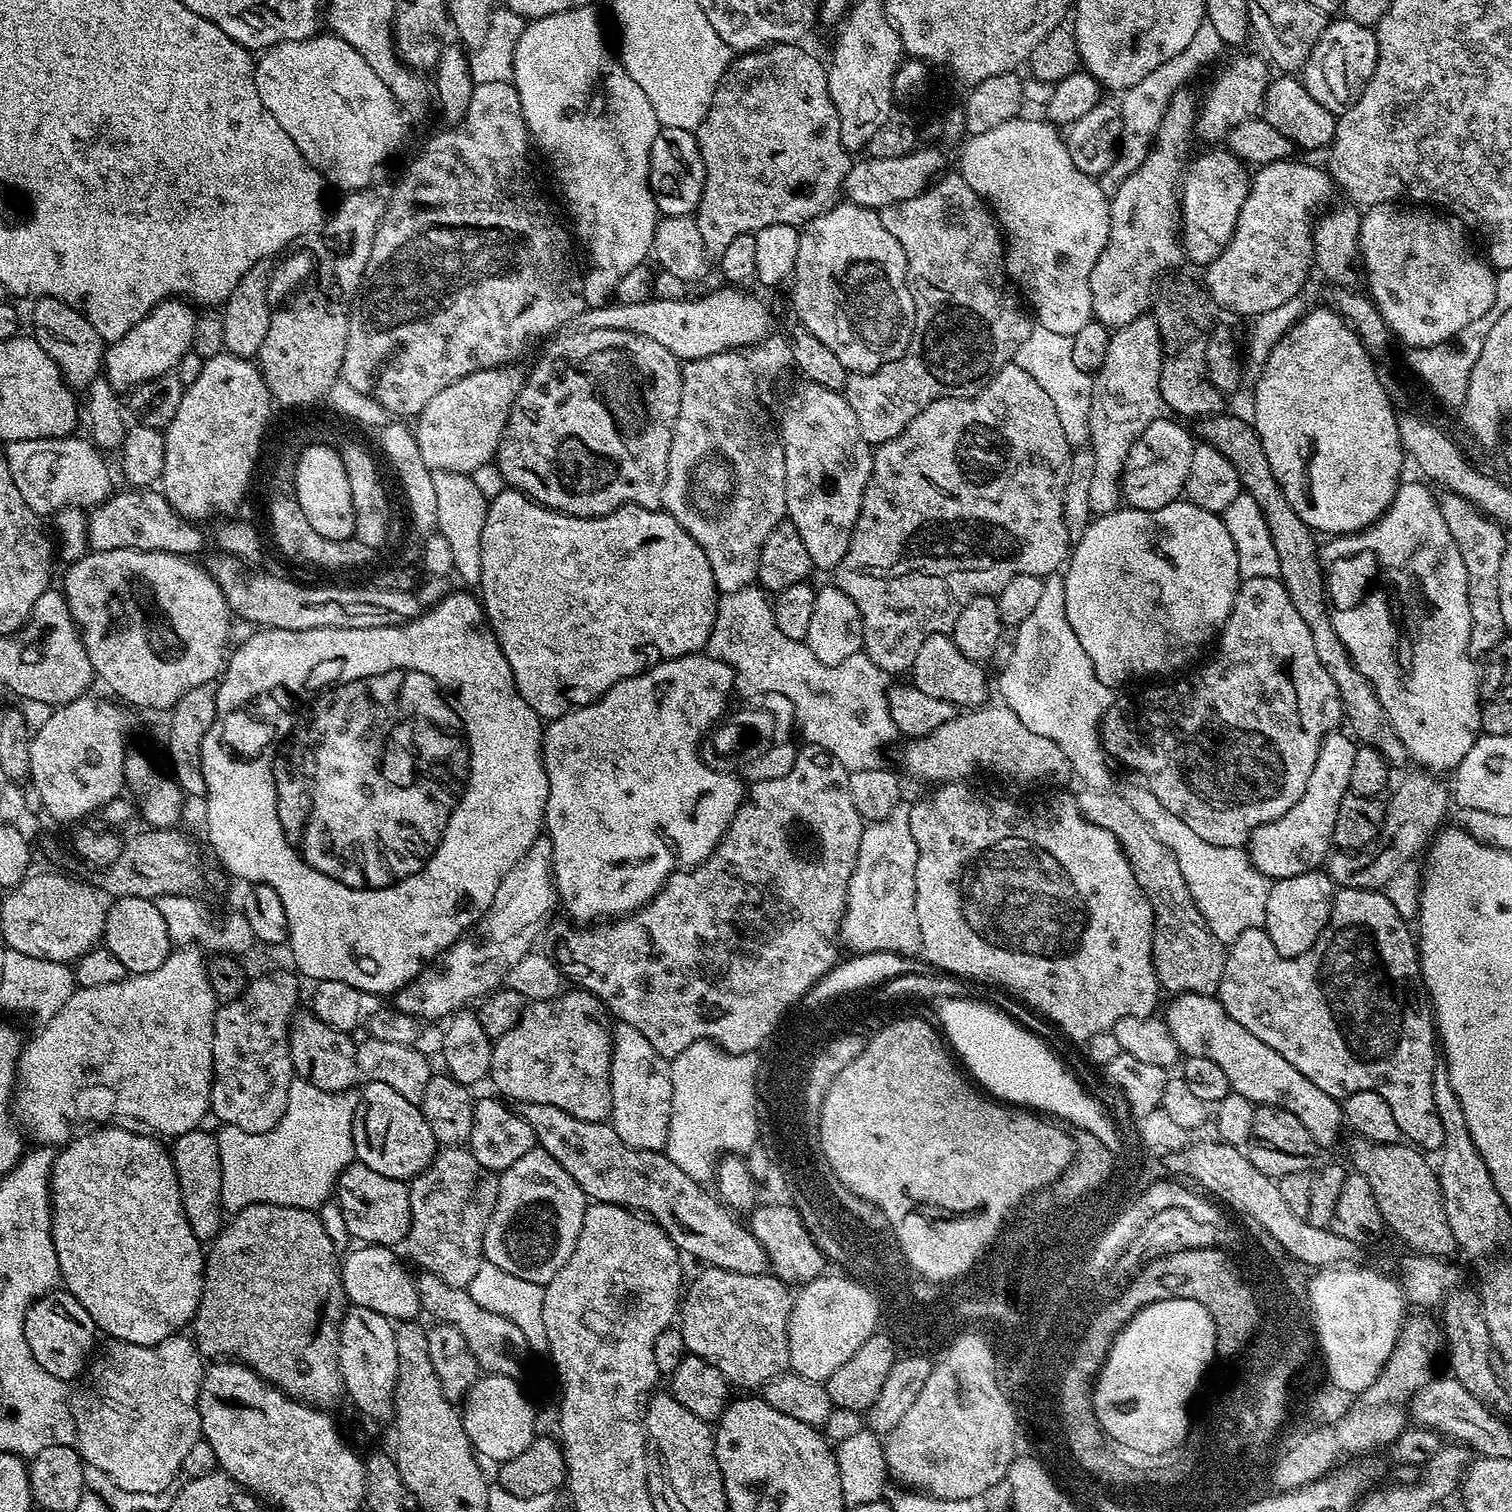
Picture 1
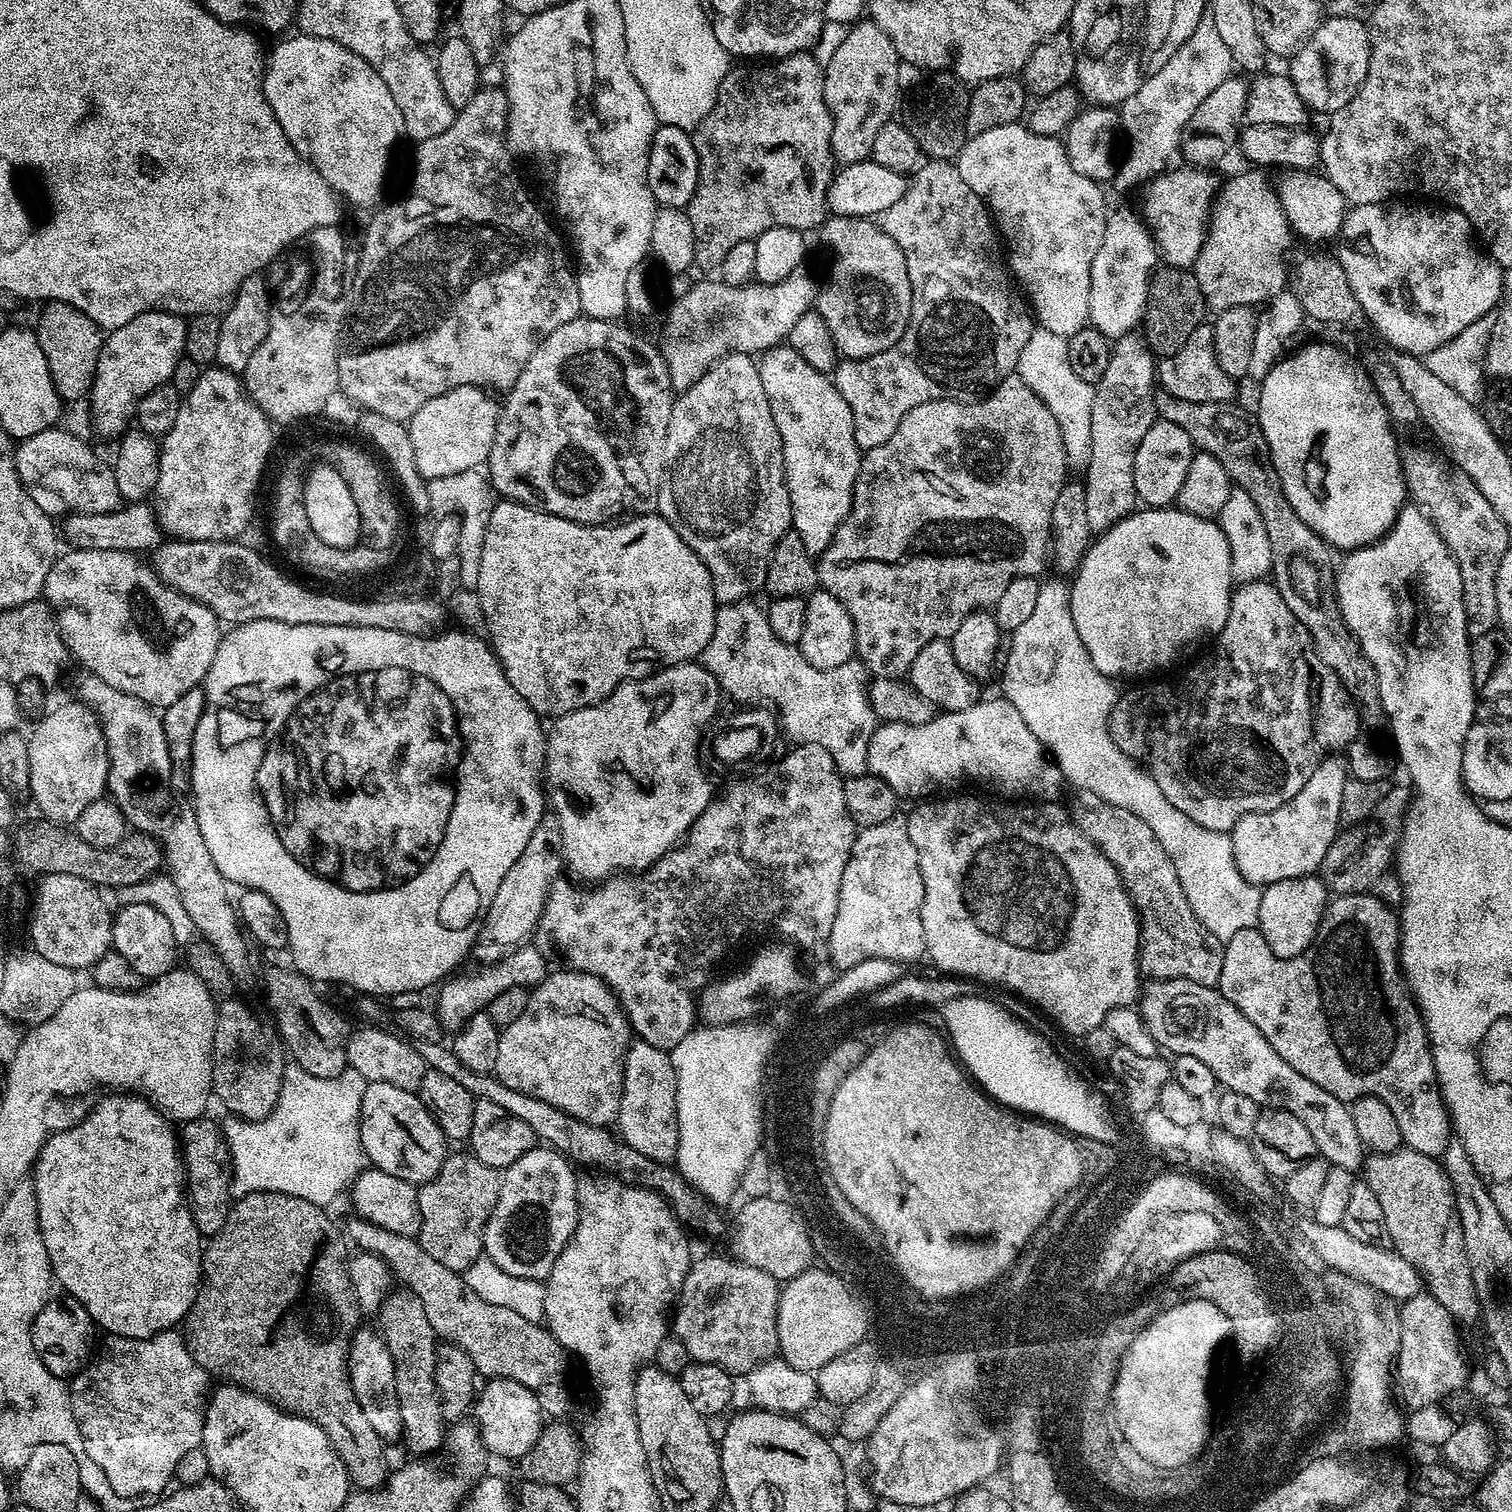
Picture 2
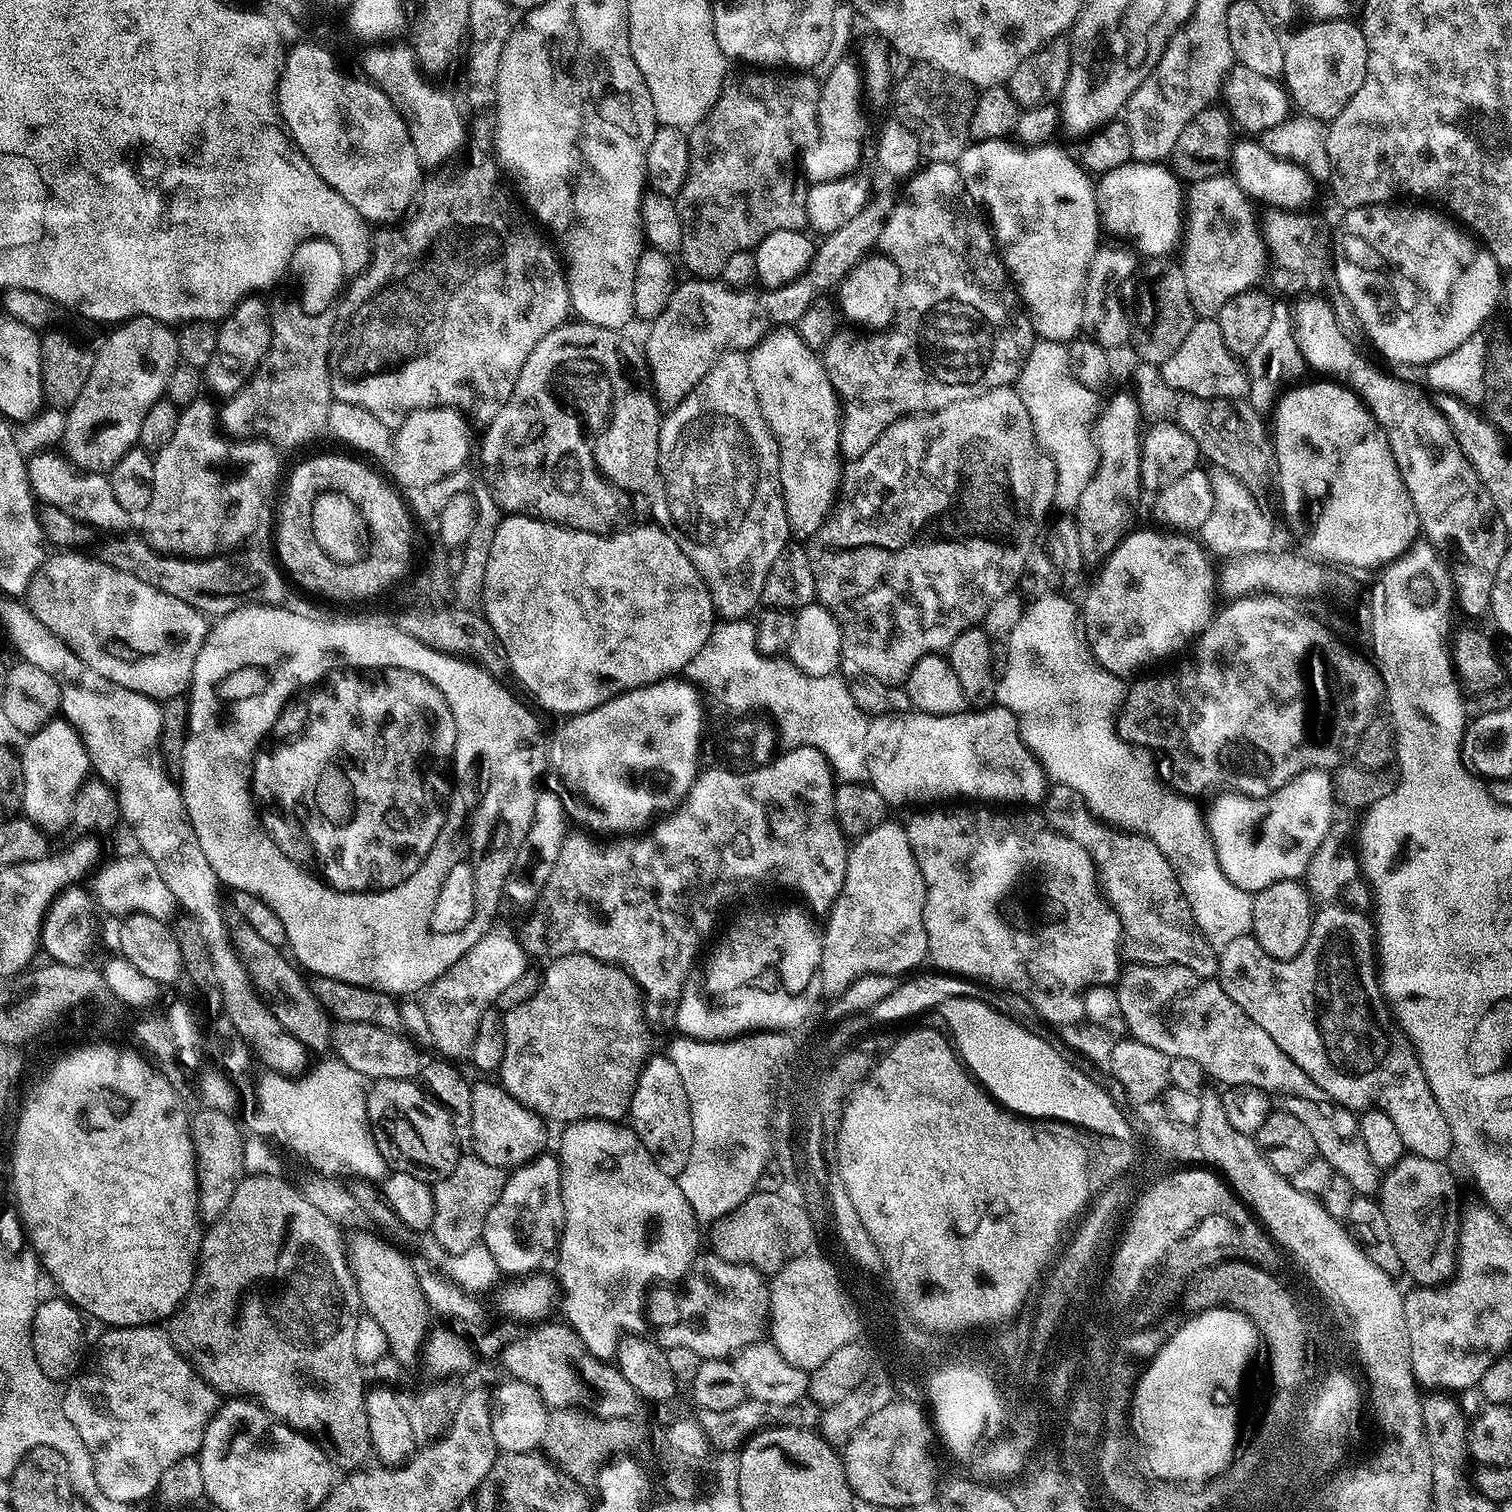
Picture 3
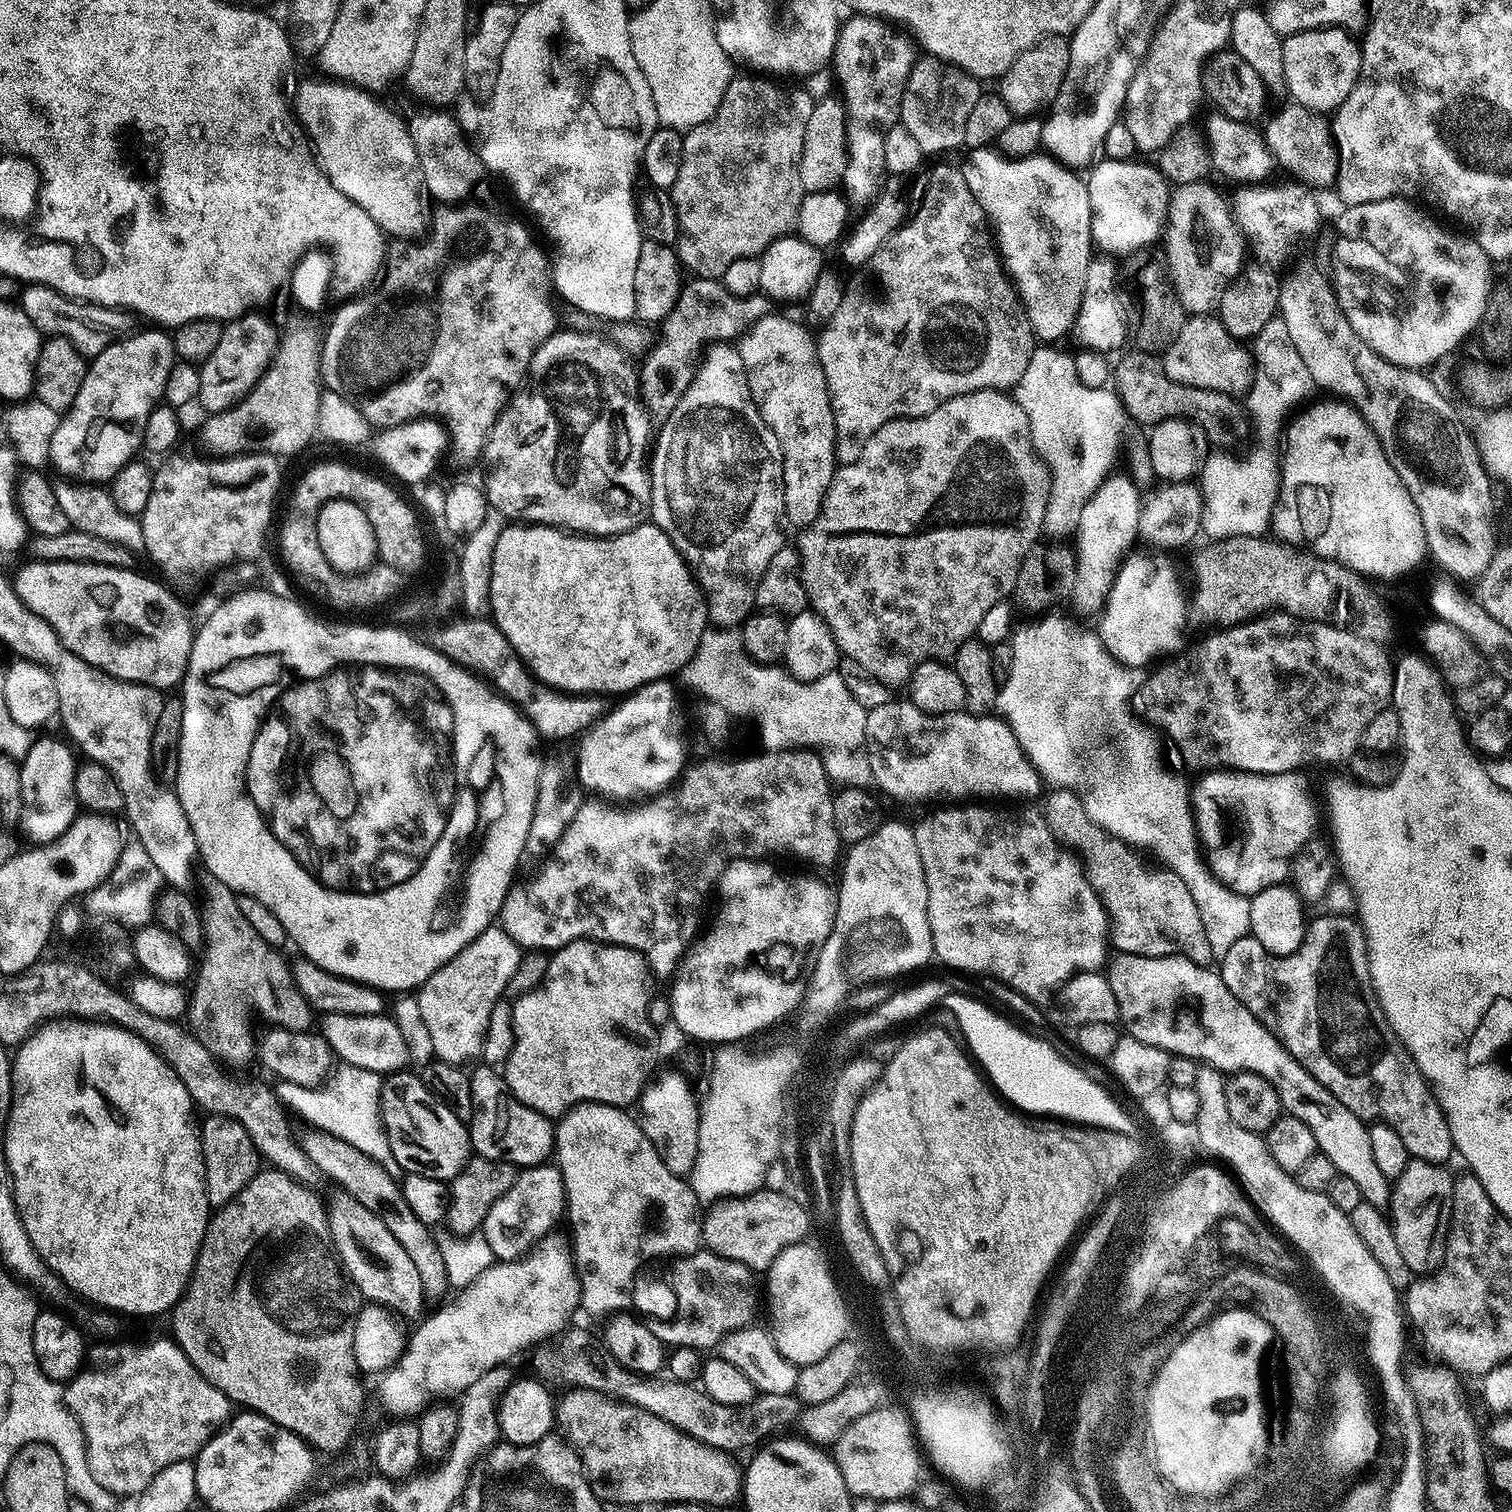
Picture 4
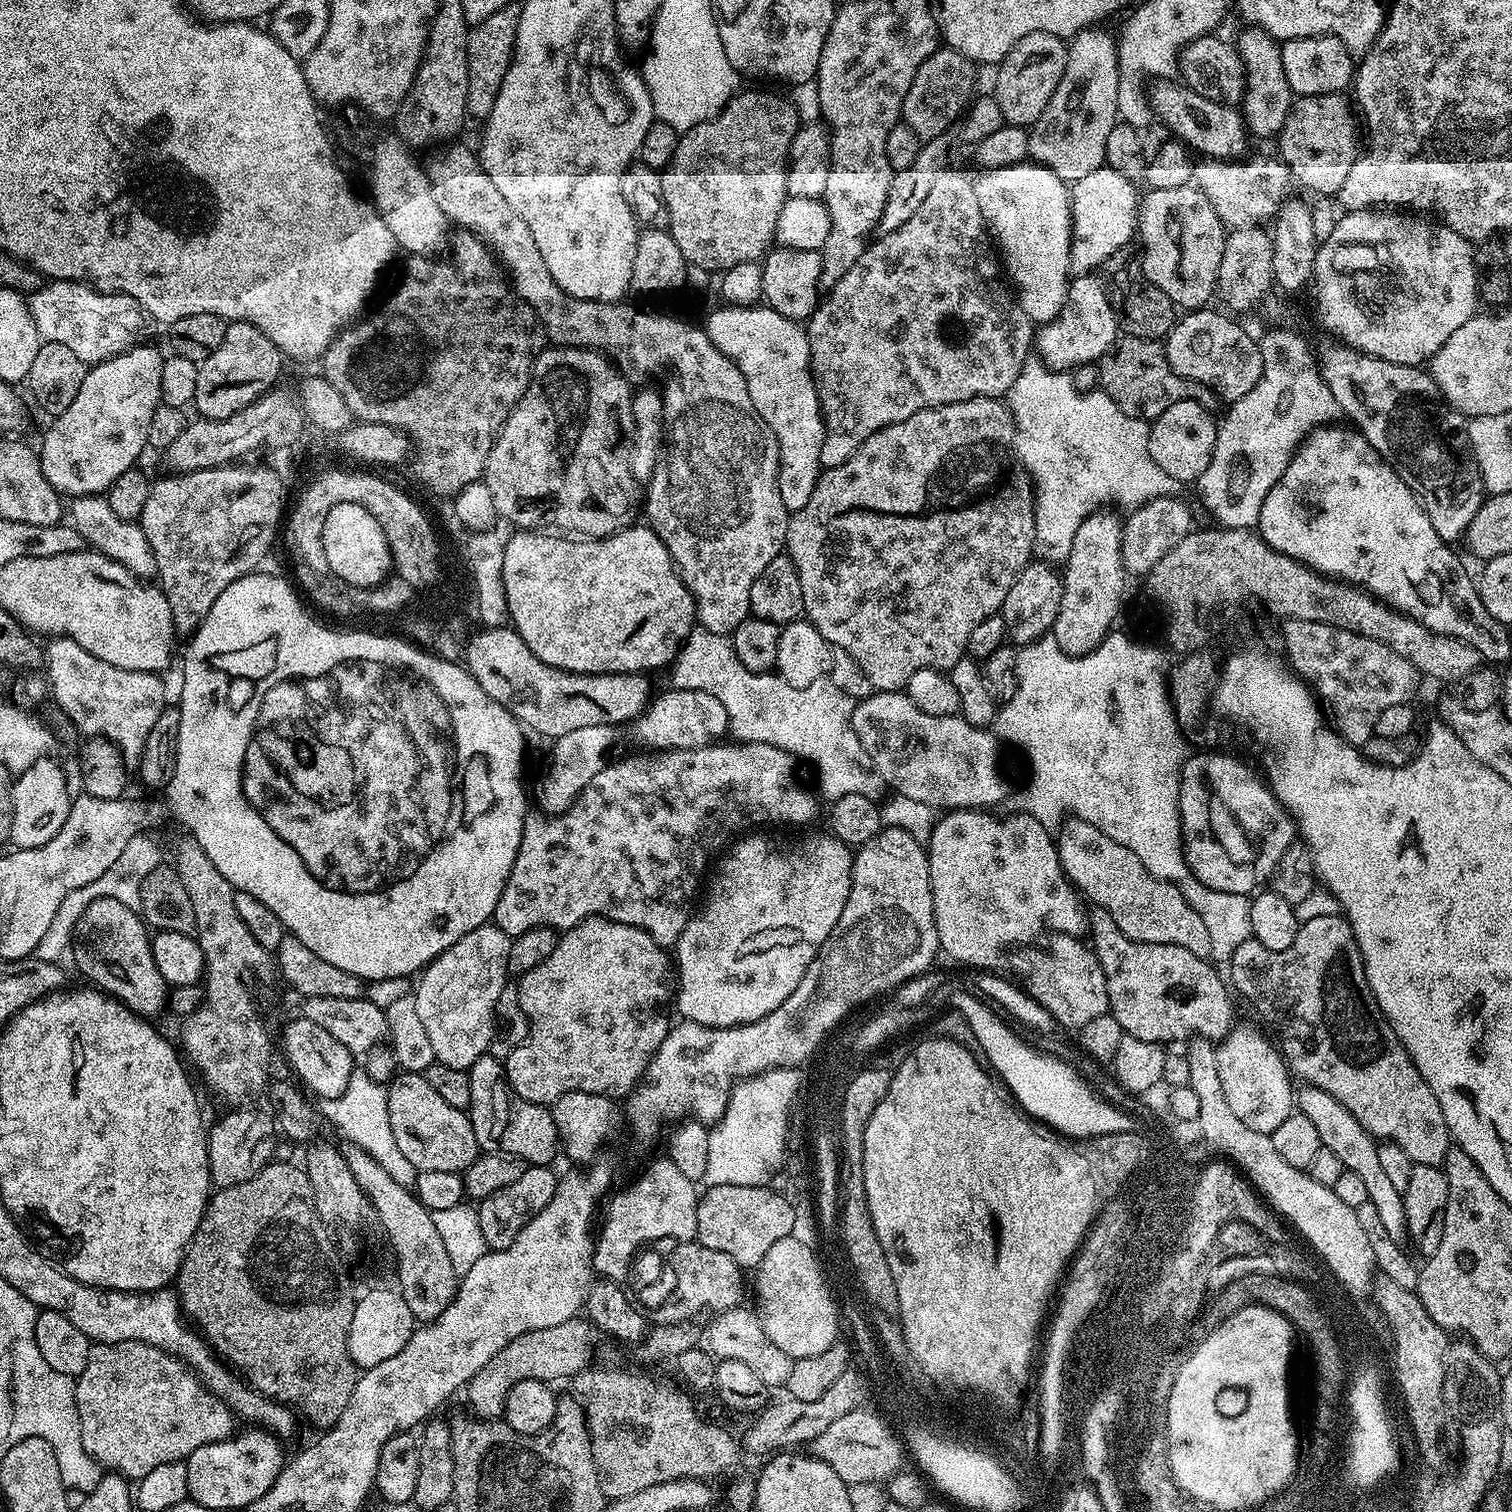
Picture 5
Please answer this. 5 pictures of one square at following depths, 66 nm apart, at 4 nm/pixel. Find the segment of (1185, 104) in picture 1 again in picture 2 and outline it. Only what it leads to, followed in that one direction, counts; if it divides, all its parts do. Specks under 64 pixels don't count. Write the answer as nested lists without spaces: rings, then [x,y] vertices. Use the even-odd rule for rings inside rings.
[[[1128,208],[1113,211],[1106,222],[1106,234],[1102,234],[1102,246],[1094,254],[1094,266],[1090,266],[1090,314],[1091,327],[1096,328],[1109,341],[1135,333],[1141,327],[1147,310],[1150,281],[1157,271],[1158,249],[1147,224]]]

